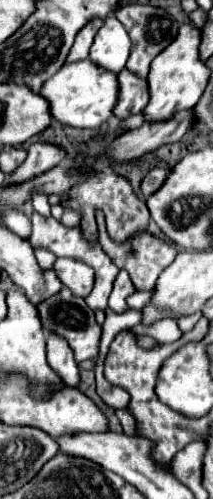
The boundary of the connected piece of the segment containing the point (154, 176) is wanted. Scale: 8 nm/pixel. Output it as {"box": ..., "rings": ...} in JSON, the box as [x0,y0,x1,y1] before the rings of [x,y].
{"box":[142,169,168,197],"rings":[[[152,169],[144,179],[142,179],[142,195],[150,197],[152,193],[156,193],[156,189],[160,189],[160,185],[166,181],[168,177],[168,169]]]}

